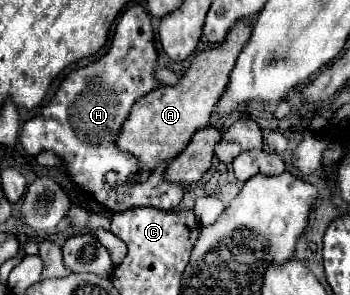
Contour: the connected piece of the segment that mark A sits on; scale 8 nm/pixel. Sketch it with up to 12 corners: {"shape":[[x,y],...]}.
{"shape":[[251,21],[143,95],[115,141],[141,165],[173,161],[209,125]]}

